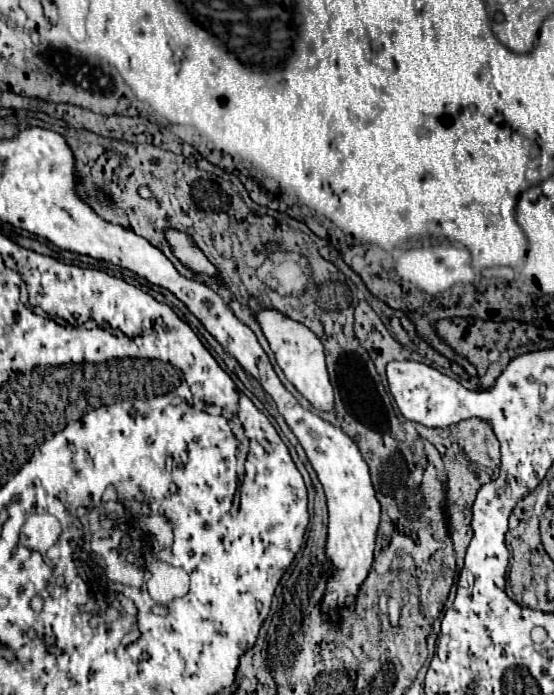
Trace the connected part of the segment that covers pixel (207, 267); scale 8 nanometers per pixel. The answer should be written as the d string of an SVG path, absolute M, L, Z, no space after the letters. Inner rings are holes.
M167 231L165 233L169 245L173 247L175 255L181 259L181 263L185 263L189 269L193 269L195 273L207 273L207 275L217 275L217 269L207 261L207 257L201 253L201 249L195 247L195 243L189 239L187 233L183 231Z

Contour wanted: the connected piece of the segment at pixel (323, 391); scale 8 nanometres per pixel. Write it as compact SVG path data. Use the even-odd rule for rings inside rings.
M261 311L257 313L257 321L277 357L277 365L283 369L285 377L295 385L295 389L309 399L309 403L317 409L331 409L333 407L333 387L329 383L327 367L325 367L325 353L321 341L315 337L311 329L305 325L281 315L279 311Z

